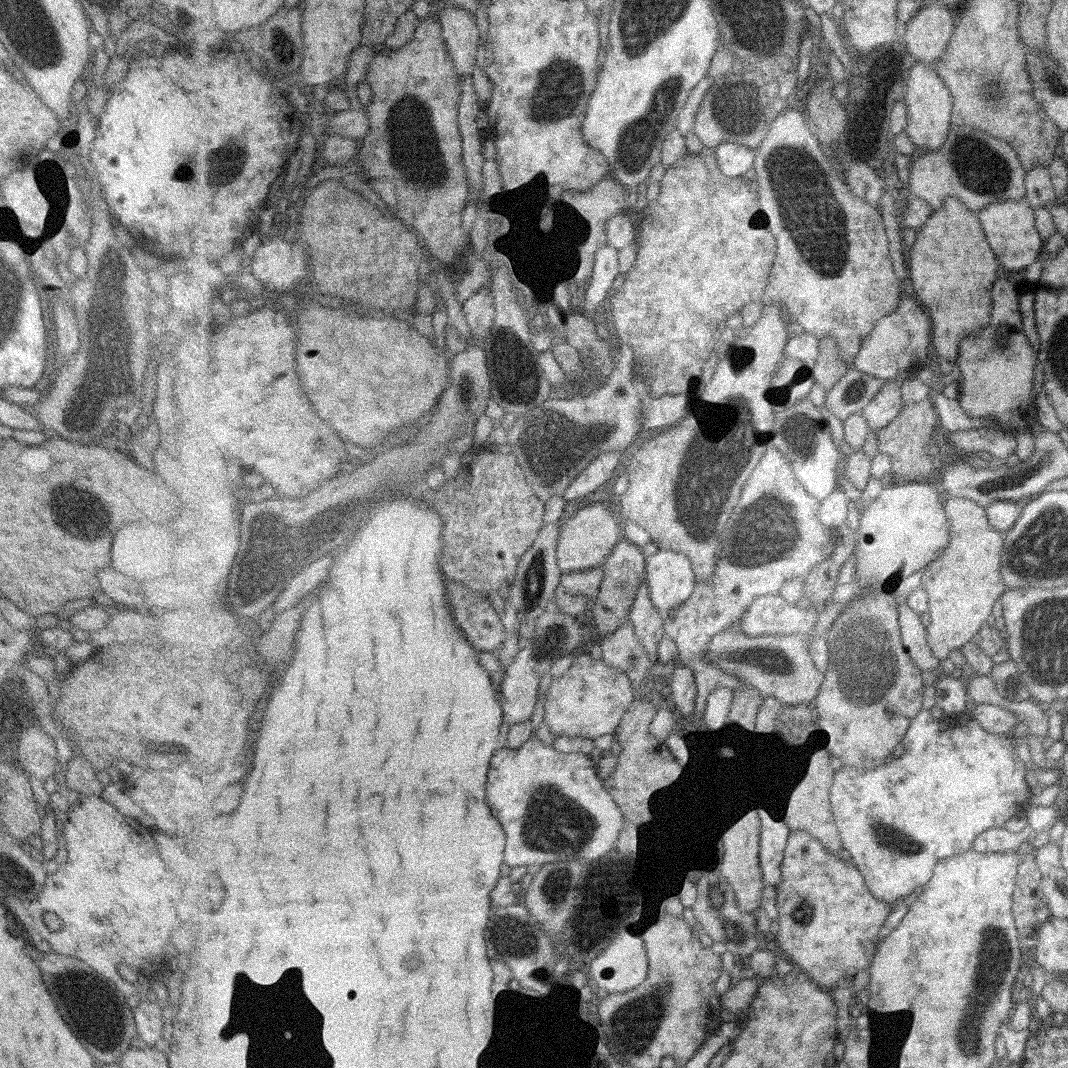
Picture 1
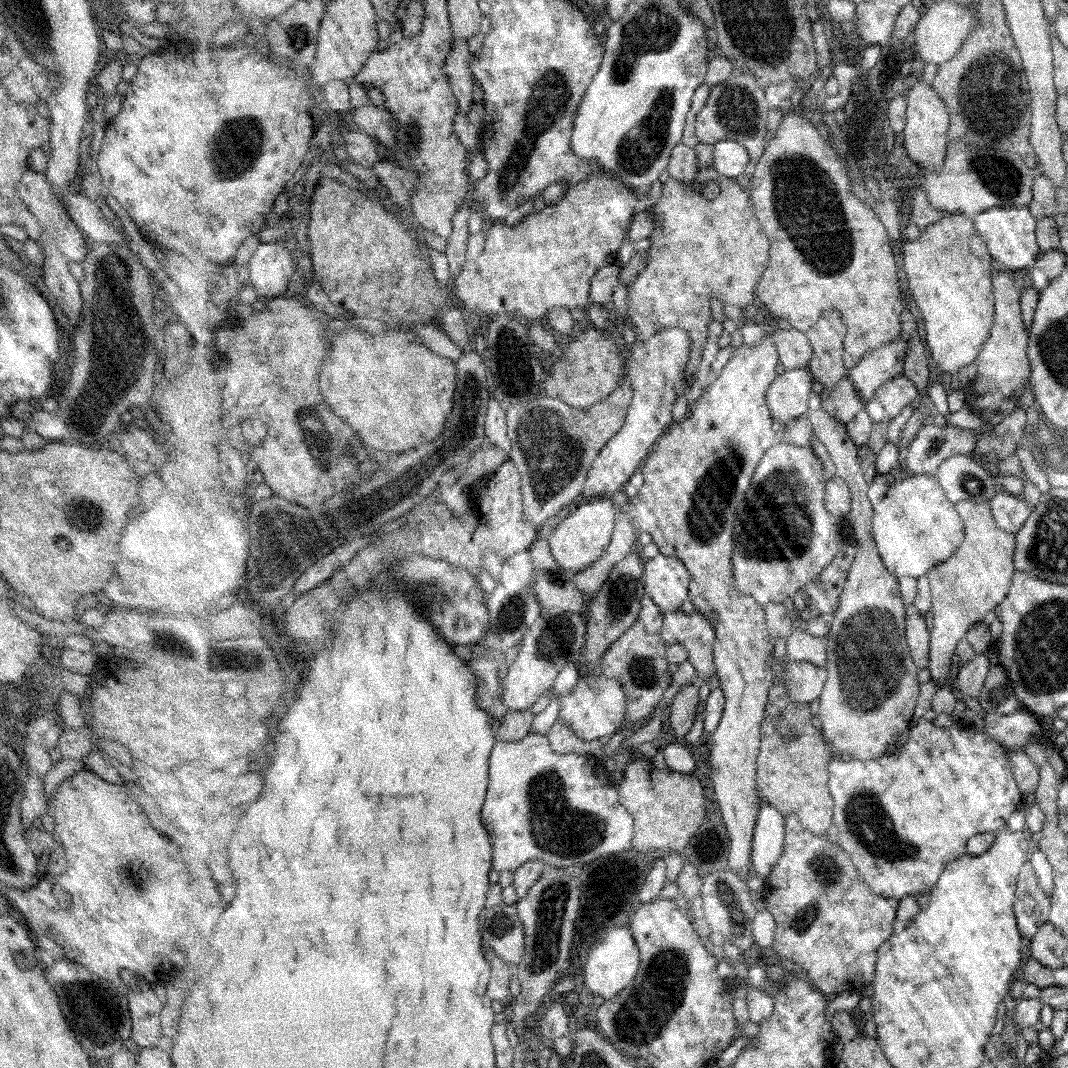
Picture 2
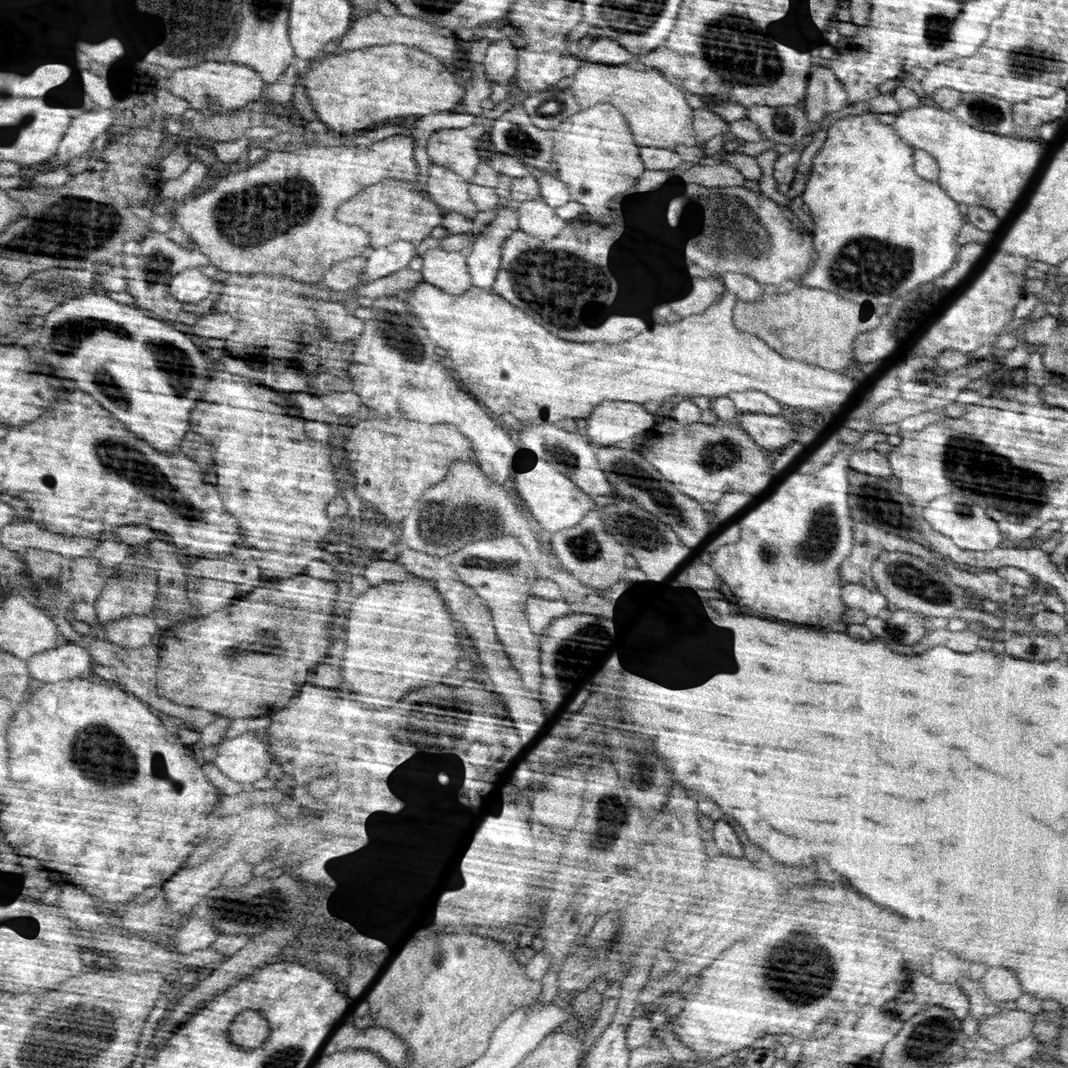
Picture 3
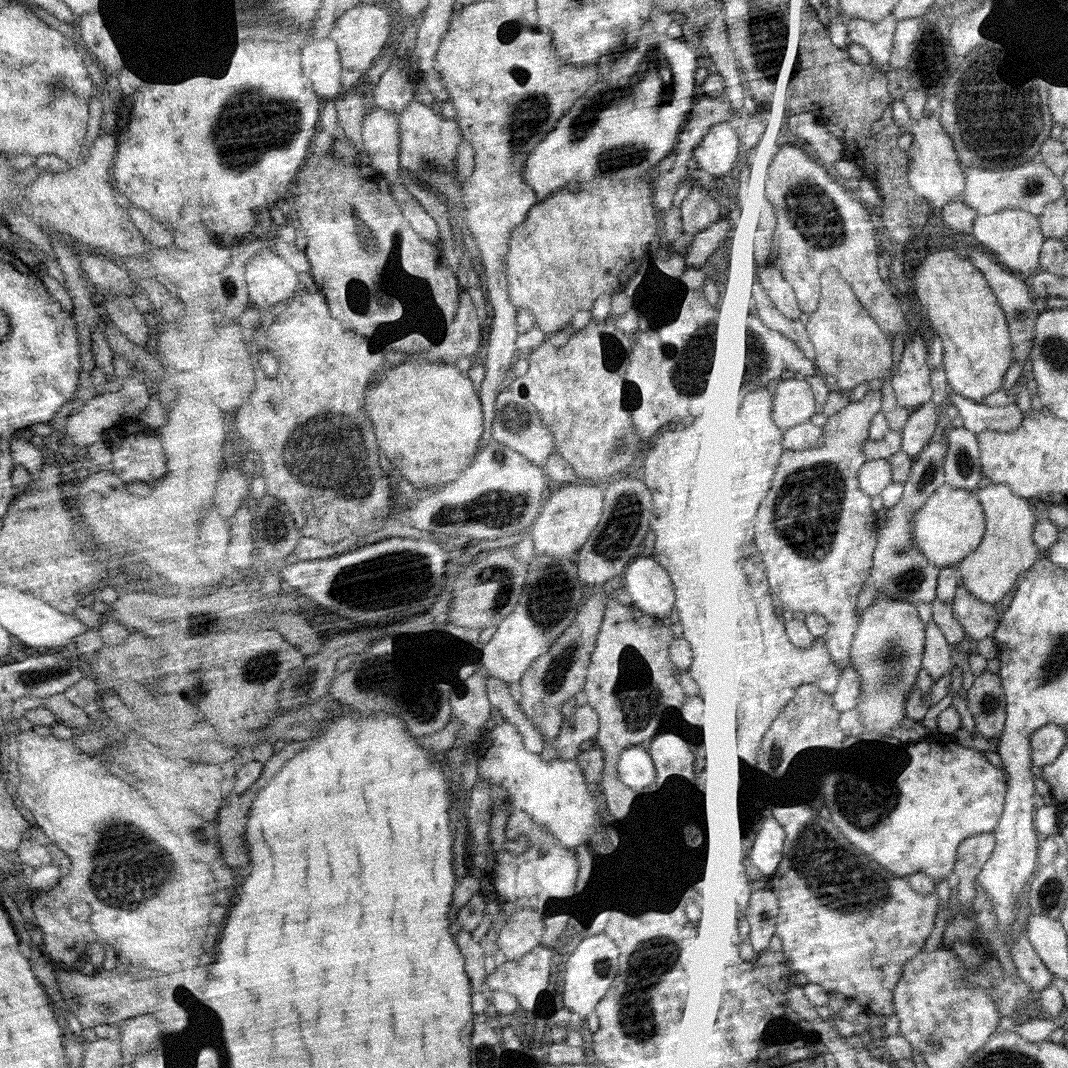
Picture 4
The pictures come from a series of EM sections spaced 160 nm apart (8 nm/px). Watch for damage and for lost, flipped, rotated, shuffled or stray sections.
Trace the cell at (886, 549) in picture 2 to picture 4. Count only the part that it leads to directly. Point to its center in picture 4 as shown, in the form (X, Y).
(952, 524)

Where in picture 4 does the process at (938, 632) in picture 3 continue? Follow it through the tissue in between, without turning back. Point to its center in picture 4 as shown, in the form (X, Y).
(475, 953)

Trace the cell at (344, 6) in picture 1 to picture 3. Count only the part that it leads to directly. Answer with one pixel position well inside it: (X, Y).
(19, 625)

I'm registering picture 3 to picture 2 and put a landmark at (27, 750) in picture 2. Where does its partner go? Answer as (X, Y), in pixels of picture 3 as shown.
(659, 1063)

